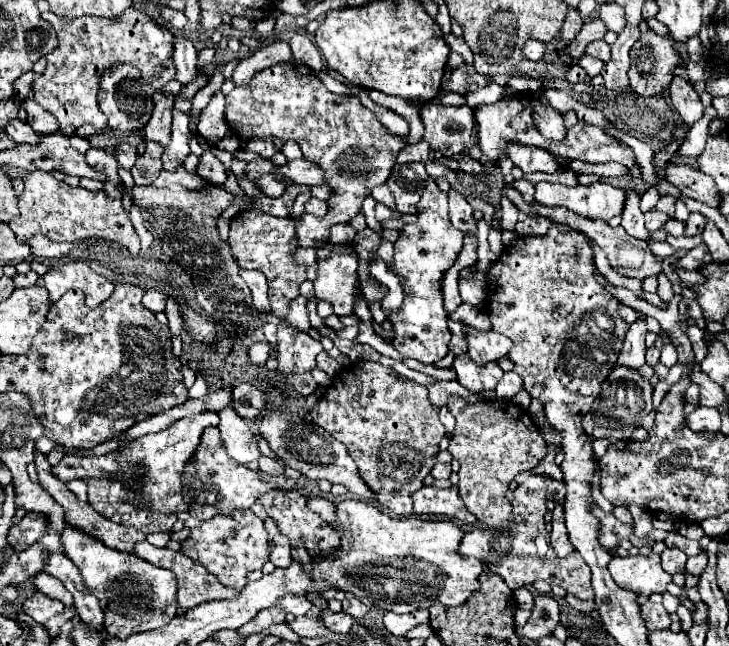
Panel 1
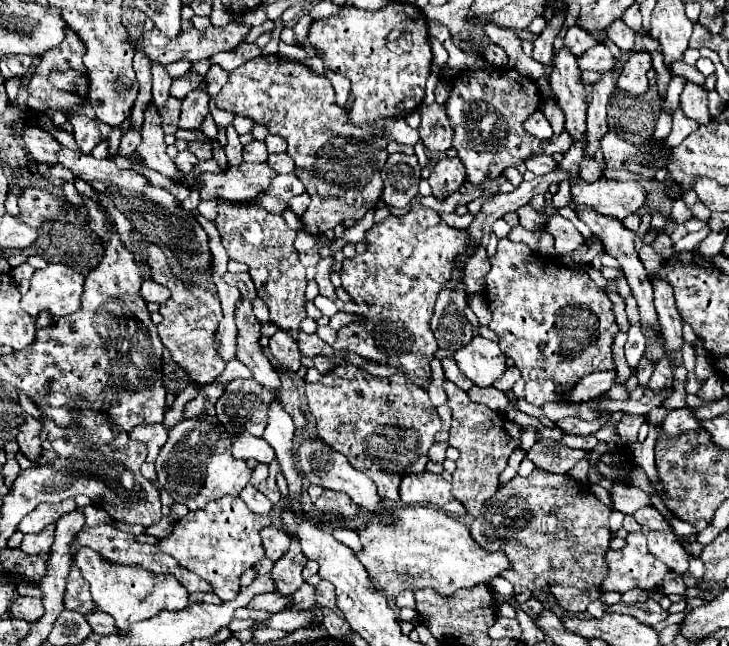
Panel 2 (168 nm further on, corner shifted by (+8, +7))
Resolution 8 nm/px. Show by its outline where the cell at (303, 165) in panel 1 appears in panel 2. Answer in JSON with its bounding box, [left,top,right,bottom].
[199,162,275,202]

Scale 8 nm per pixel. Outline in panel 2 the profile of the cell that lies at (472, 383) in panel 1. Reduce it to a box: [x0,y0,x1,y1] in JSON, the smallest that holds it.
[441,358,471,390]

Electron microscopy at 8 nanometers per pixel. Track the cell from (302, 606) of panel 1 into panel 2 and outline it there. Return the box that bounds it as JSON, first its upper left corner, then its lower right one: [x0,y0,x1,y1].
[249,592,289,612]

